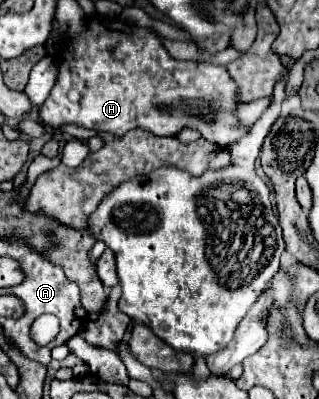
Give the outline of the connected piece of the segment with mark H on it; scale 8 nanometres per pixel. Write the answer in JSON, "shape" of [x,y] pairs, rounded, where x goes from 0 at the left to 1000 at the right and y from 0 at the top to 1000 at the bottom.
{"shape":[[[285,40],[273,45],[266,80],[210,105],[185,135],[185,195],[141,261],[122,271],[122,291],[166,321],[241,311],[361,341],[386,341],[423,321],[461,321],[492,341],[549,341],[574,321],[605,321],[630,331],[630,346],[687,366],[718,366],[774,331],[768,321],[743,321],[743,296],[730,291],[737,231],[743,216],[705,165],[549,150],[467,70],[411,65],[373,45]]]}

